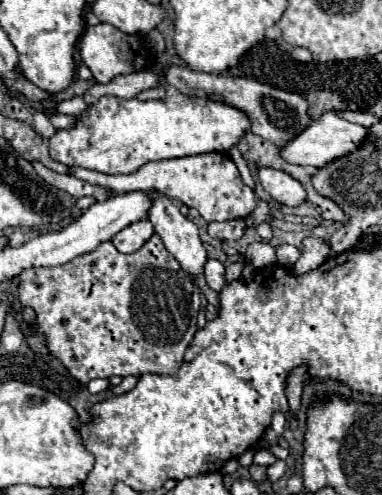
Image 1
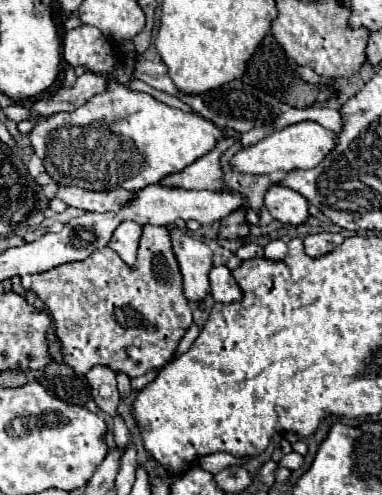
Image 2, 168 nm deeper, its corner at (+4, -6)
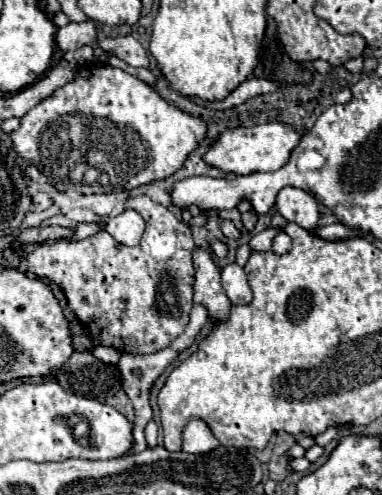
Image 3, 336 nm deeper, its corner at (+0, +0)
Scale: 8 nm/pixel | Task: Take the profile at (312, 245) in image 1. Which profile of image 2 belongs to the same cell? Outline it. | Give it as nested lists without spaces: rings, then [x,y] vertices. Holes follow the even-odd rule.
[[[314,233],[304,237],[304,247],[310,257],[320,257],[330,253],[334,247],[338,247],[344,241],[340,233]]]

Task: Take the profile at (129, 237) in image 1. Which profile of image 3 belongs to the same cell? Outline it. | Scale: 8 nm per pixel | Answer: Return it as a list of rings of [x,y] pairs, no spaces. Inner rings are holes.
[[[122,211],[120,215],[108,219],[106,229],[118,243],[134,247],[140,243],[144,233],[144,219],[136,211]]]

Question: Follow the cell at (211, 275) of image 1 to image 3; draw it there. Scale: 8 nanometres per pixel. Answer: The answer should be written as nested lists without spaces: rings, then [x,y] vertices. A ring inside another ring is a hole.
[[[230,263],[222,269],[222,287],[232,305],[246,305],[252,301],[252,291],[248,285],[246,273],[236,263]]]

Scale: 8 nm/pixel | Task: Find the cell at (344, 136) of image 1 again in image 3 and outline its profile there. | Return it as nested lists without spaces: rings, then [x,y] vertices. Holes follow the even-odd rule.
[[[276,121],[256,127],[238,127],[222,133],[218,141],[210,147],[210,151],[204,155],[204,161],[226,173],[236,173],[236,175],[248,175],[256,171],[276,171],[288,163],[292,151],[300,145],[300,141],[302,133],[288,123]]]

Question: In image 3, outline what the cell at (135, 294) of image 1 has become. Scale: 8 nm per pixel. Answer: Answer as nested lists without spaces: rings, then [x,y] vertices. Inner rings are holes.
[[[146,195],[128,197],[124,201],[124,209],[134,209],[146,219],[146,235],[136,247],[122,247],[106,230],[98,232],[84,241],[46,241],[36,253],[30,253],[28,271],[40,279],[50,279],[60,285],[68,299],[68,307],[78,317],[78,321],[88,329],[92,345],[114,347],[120,353],[132,355],[150,355],[166,349],[176,337],[180,337],[188,325],[190,309],[192,309],[192,249],[196,247],[192,241],[192,233],[188,225],[184,225],[176,215]]]

